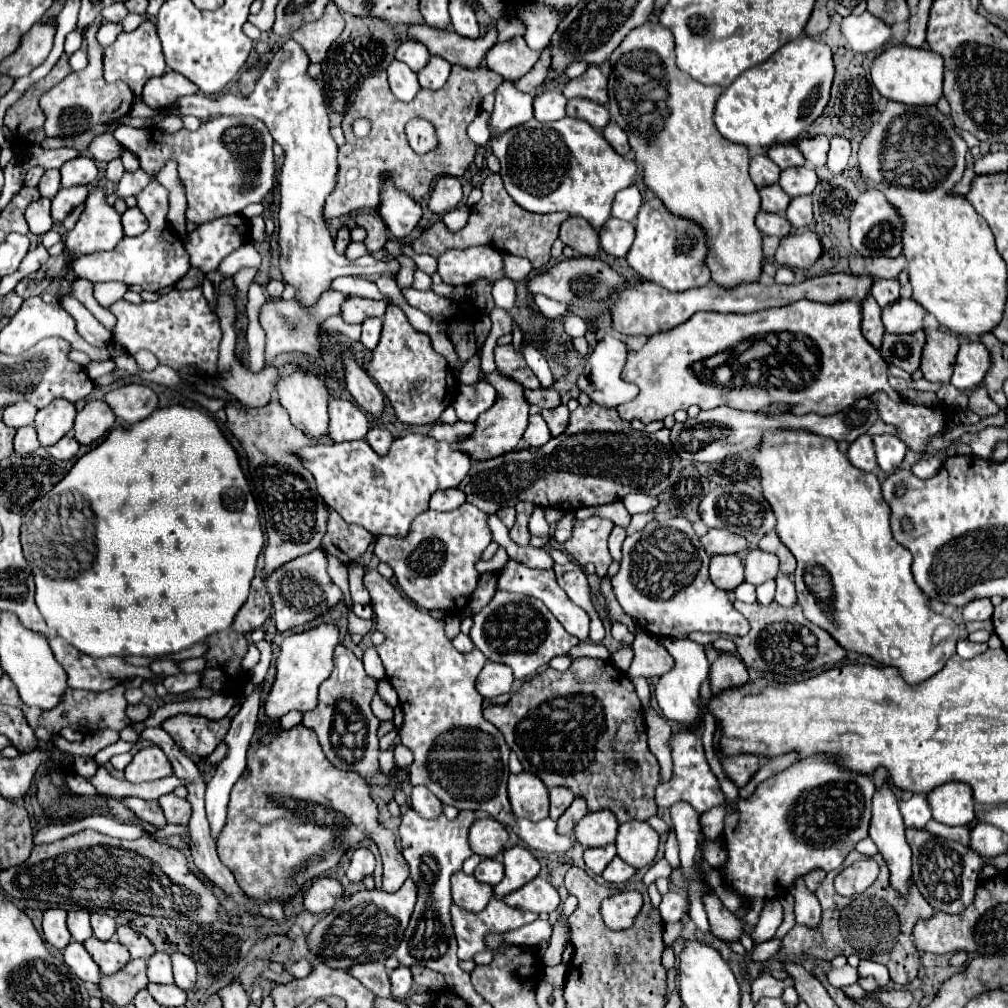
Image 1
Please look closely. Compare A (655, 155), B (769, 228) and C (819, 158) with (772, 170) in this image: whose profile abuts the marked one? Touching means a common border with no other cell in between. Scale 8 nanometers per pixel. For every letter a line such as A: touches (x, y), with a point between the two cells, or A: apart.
A: touches (749, 174)
B: apart
C: apart

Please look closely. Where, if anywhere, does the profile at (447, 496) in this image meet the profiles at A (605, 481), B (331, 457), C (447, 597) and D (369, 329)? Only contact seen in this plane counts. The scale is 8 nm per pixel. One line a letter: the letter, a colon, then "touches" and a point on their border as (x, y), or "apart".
A: touches (463, 491)
B: touches (439, 491)
C: touches (446, 511)
D: apart

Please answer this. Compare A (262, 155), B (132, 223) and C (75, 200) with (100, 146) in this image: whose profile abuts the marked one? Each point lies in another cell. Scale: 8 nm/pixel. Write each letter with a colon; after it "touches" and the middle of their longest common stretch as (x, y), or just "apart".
A: touches (115, 138)
B: apart
C: apart

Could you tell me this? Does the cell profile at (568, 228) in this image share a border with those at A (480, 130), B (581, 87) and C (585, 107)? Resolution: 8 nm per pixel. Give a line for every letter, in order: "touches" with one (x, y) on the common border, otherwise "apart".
A: apart
B: apart
C: apart

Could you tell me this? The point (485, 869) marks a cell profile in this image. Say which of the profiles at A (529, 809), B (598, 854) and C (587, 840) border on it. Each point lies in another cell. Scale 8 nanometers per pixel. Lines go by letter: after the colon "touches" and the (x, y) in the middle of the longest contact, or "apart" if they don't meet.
A: apart
B: apart
C: apart

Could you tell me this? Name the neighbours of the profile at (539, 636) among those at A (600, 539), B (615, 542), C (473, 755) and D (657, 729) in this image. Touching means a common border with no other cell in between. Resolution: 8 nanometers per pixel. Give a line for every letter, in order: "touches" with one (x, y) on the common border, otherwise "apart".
A: apart
B: apart
C: touches (481, 652)
D: apart

